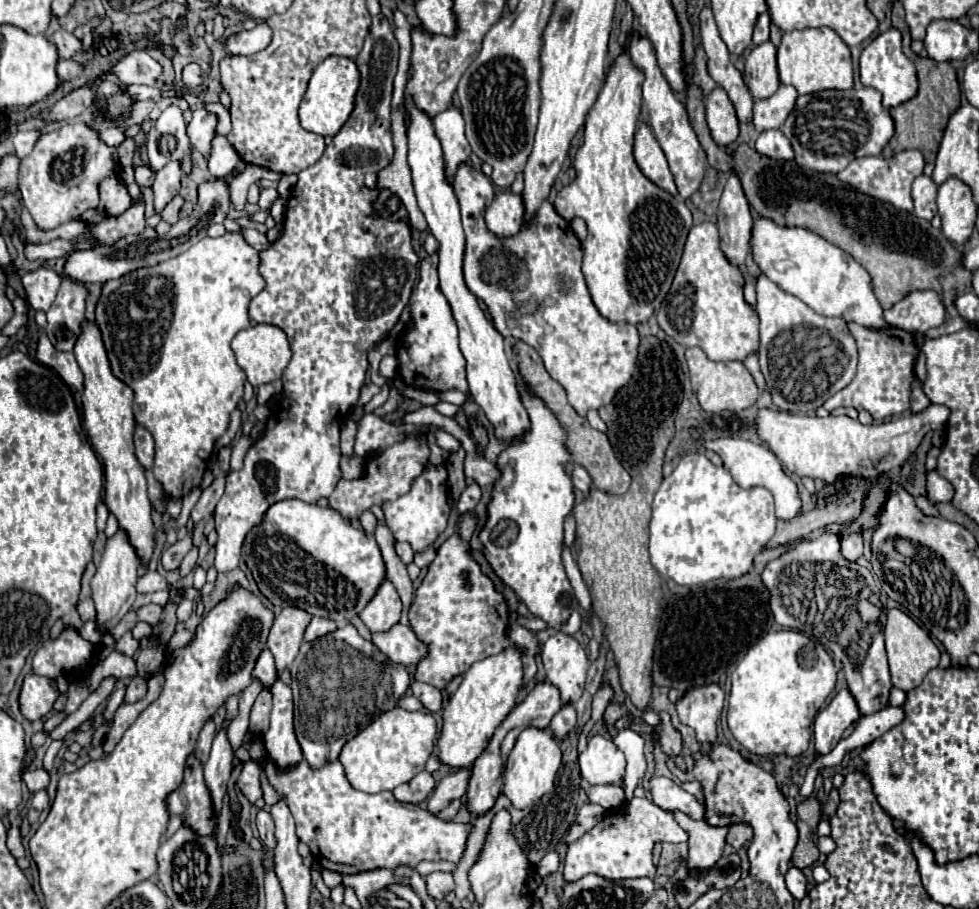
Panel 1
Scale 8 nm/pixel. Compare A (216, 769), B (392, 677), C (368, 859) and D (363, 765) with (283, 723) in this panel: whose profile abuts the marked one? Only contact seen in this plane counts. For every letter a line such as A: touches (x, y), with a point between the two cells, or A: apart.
A: apart
B: touches (293, 723)
C: touches (278, 766)
D: apart

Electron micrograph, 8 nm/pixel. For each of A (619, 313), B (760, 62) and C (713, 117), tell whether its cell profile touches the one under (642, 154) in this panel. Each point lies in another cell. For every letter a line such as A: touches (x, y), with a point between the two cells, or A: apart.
A: touches (641, 169)
B: apart
C: apart

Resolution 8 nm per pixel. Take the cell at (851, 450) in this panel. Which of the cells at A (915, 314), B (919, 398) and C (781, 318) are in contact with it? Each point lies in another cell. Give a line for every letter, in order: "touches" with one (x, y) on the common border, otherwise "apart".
A: apart
B: touches (920, 410)
C: touches (792, 412)

